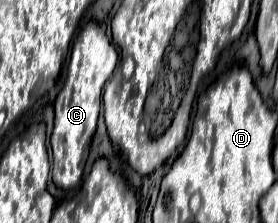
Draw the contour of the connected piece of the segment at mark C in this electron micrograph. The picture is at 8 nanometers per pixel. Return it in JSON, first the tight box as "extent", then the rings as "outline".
{"extent":[51,21,119,189],"outline":[[[95,21],[87,23],[87,27],[77,35],[69,61],[69,75],[55,99],[55,127],[51,135],[53,149],[53,183],[61,189],[71,189],[79,185],[83,177],[85,159],[89,153],[91,139],[95,135],[99,111],[101,111],[101,95],[107,79],[115,71],[119,61],[117,49],[107,39],[101,25]]]}

